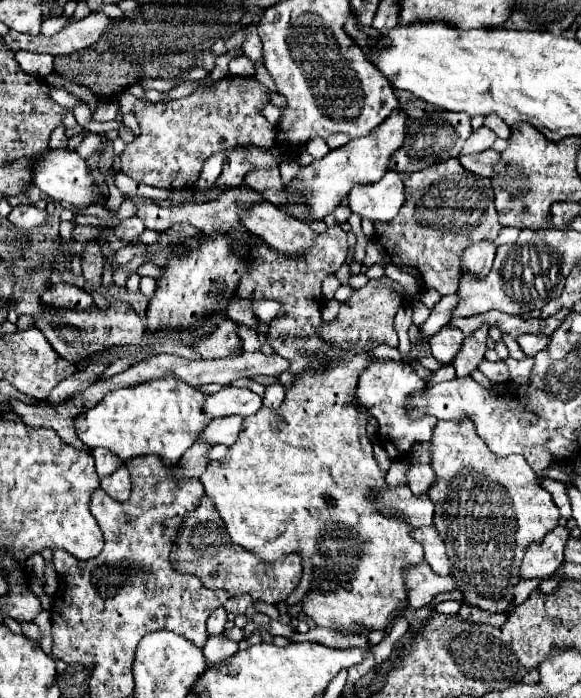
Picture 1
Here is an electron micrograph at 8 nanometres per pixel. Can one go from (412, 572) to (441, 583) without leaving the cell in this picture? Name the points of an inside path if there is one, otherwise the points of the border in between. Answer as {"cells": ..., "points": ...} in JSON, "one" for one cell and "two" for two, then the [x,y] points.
{"cells":"one","points":[[424,571]]}

